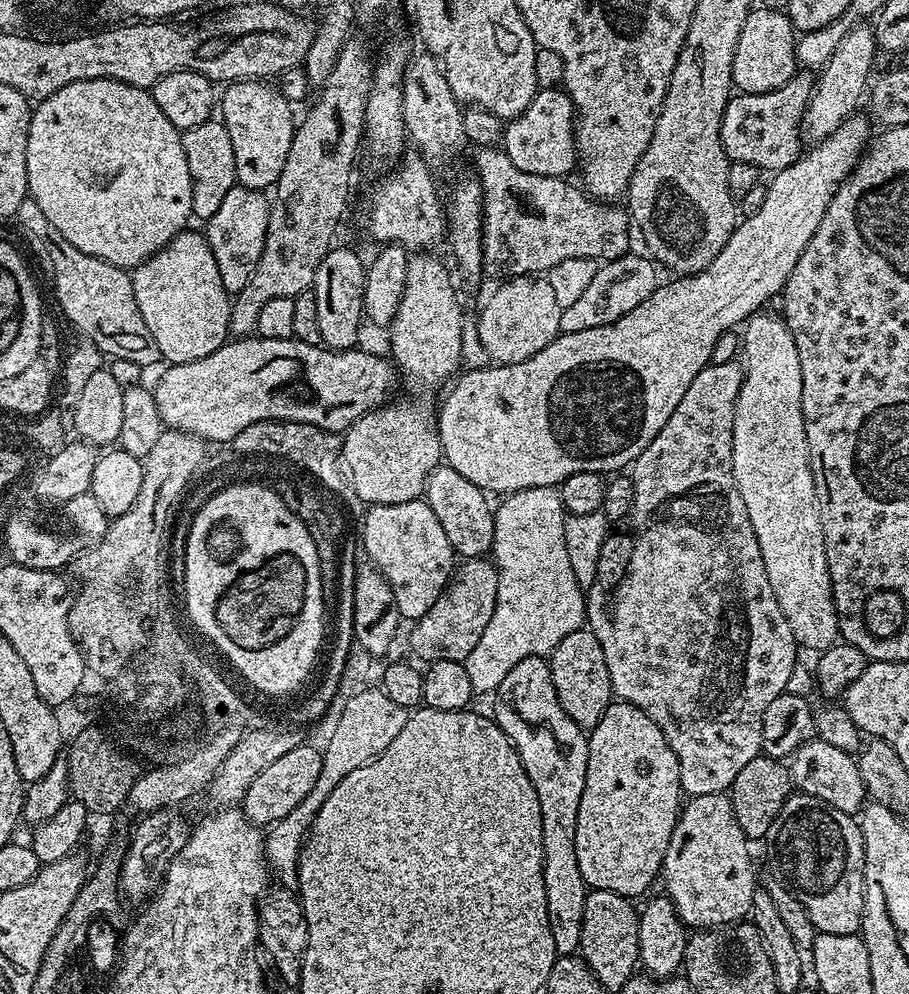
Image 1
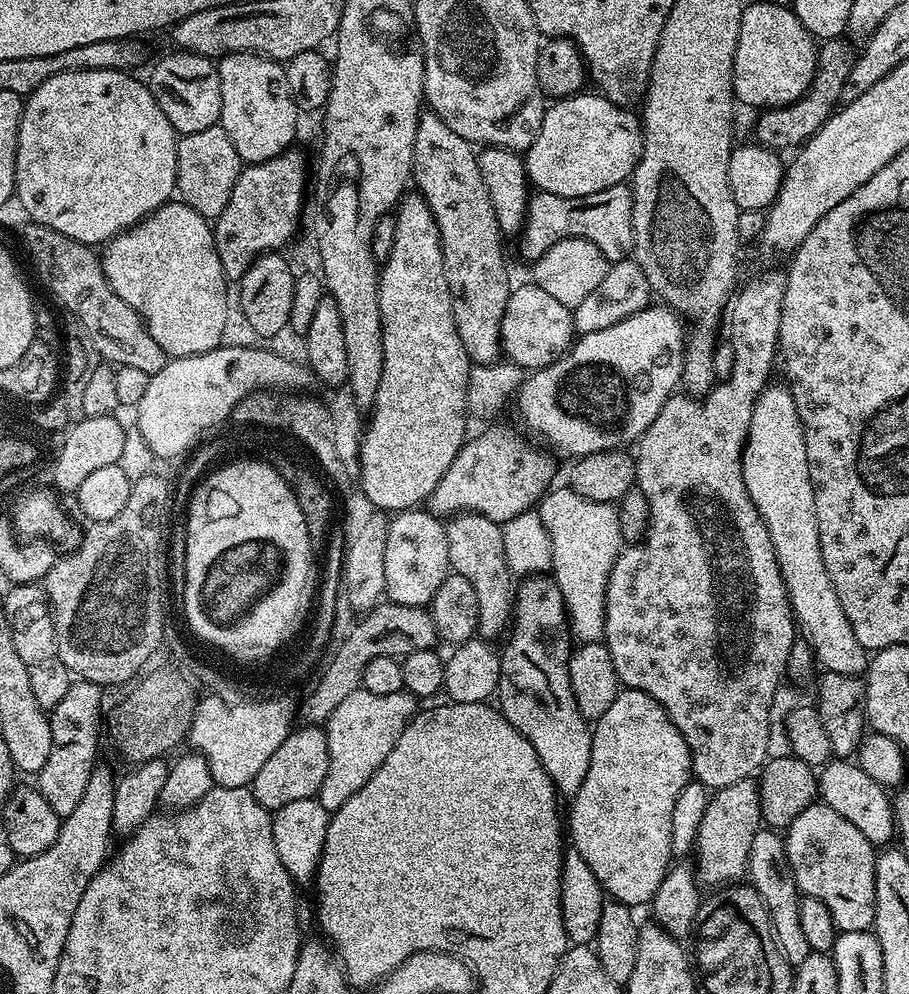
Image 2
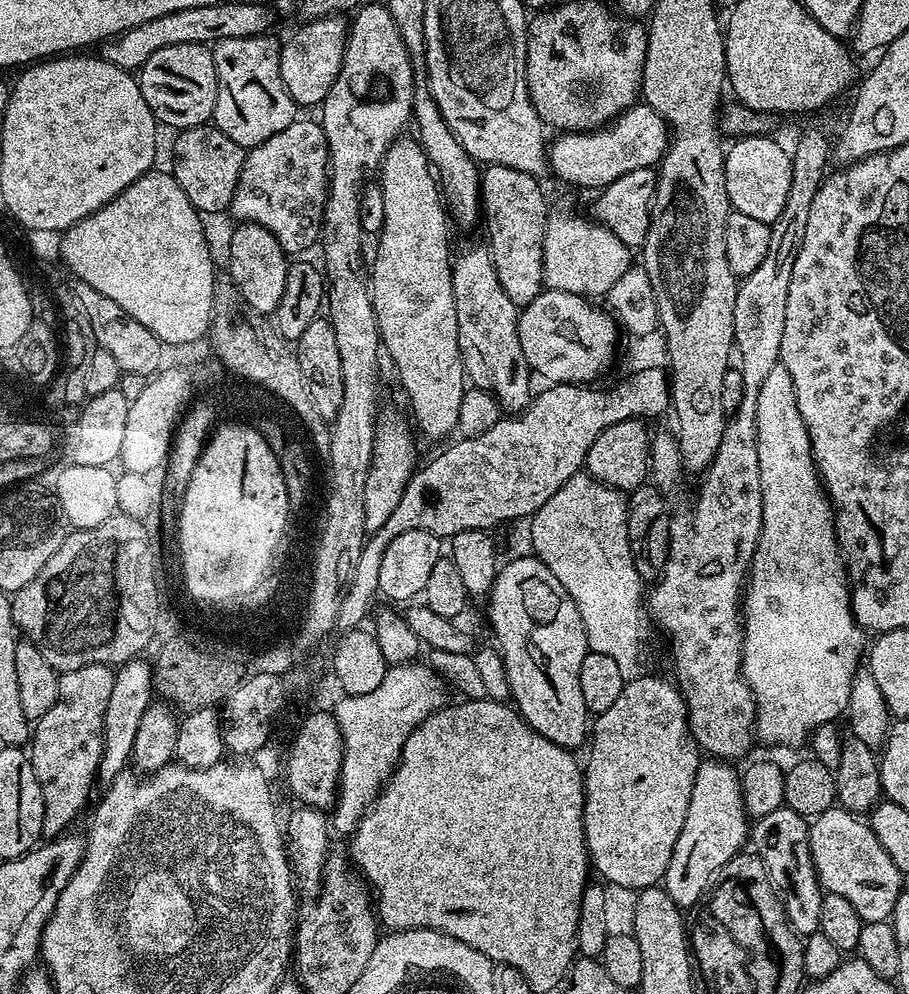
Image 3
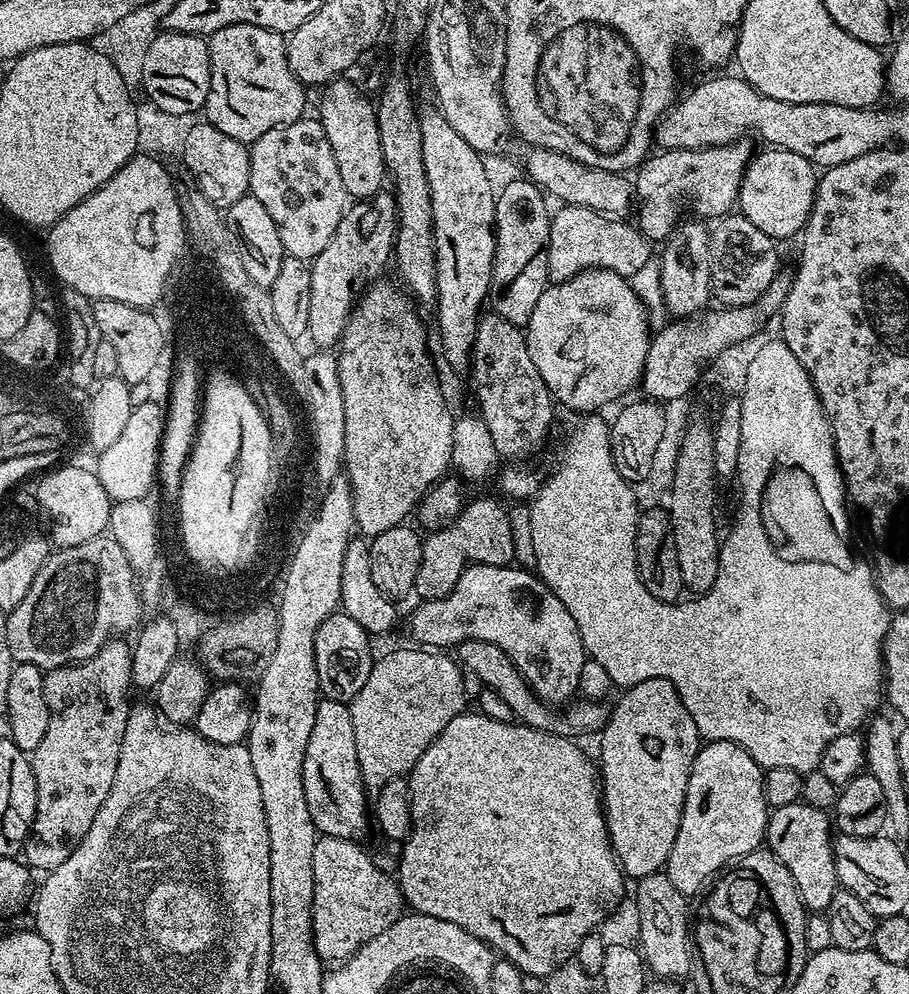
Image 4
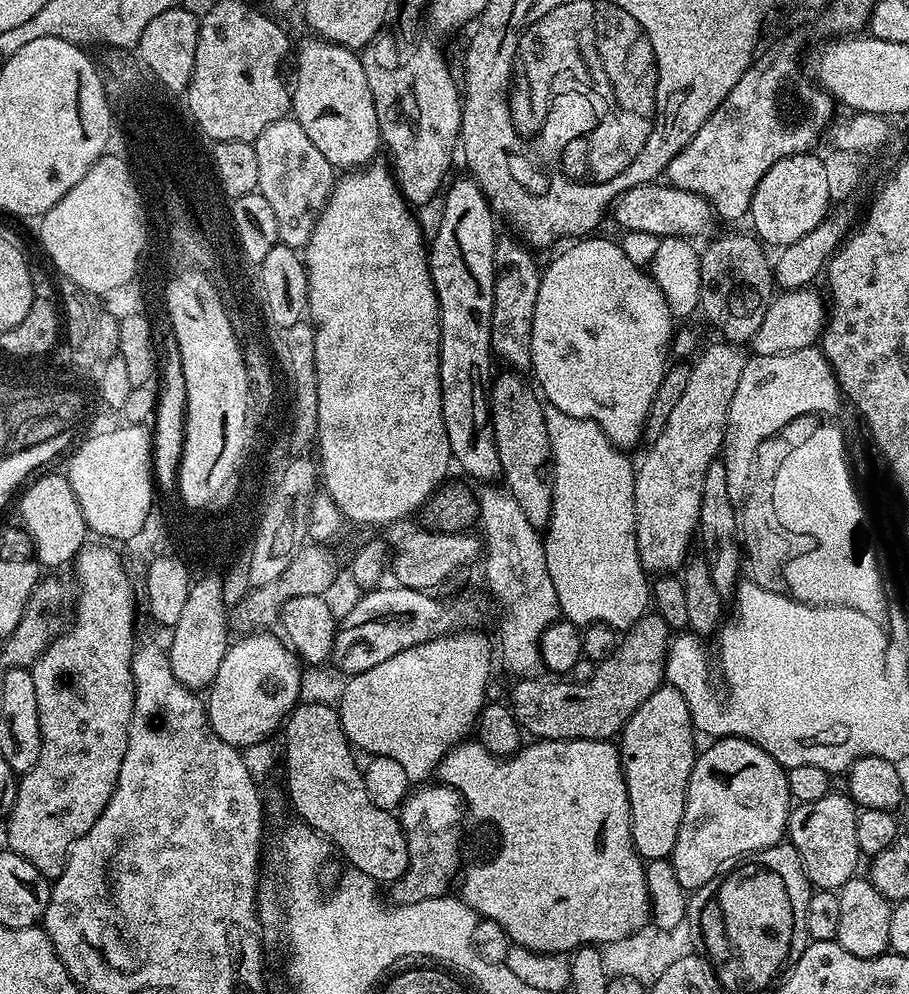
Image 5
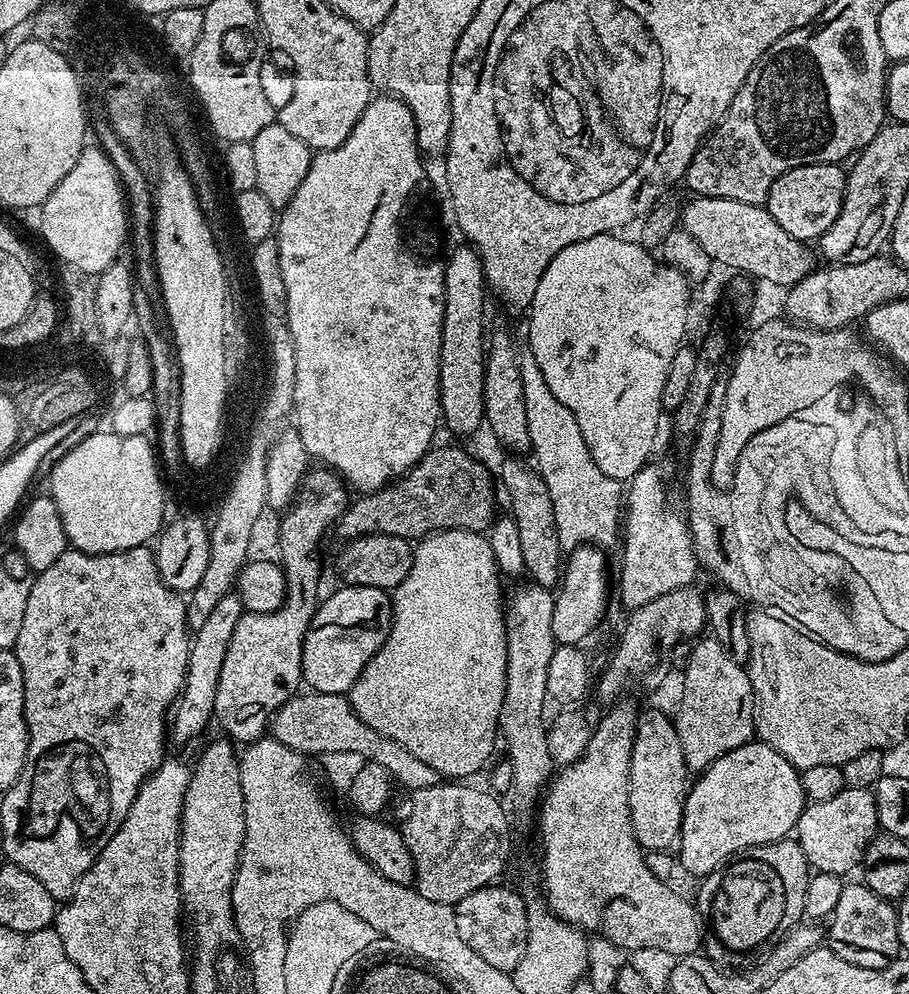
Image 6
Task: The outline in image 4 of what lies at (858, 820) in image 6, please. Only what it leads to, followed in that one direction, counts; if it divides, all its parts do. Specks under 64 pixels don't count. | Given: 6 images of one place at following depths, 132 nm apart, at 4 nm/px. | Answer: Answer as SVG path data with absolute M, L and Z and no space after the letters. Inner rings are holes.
M797 802L790 806L778 806L769 811L767 851L774 853L782 862L782 866L790 870L805 909L816 914L828 909L834 894L838 891L833 843L834 824L825 809Z

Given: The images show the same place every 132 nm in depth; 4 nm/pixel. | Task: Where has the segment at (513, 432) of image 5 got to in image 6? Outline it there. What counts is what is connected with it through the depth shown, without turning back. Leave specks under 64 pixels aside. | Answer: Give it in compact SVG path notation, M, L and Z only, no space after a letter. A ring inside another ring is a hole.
M508 458L498 472L498 480L508 491L508 500L512 503L510 515L518 526L518 542L522 545L522 558L526 562L525 573L531 583L541 588L555 589L562 580L562 569L566 563L566 549L559 542L558 526L555 524L554 505L550 500L550 493L546 482L535 467L523 468L519 459Z

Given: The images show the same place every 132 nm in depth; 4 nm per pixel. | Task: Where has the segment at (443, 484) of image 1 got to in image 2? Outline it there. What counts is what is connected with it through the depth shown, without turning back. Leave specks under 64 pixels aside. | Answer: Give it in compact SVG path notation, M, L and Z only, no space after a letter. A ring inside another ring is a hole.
M477 512L457 513L445 523L447 534L448 562L451 571L466 581L474 589L478 605L478 626L476 627L477 637L489 642L495 641L494 638L501 636L509 627L512 611L514 608L514 580L512 573L505 560L505 538L503 527L486 518Z

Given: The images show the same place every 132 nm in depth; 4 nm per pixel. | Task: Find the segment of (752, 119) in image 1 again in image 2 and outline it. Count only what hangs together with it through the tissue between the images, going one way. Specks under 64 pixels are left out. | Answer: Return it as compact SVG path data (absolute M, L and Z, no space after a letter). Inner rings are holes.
M837 38L825 40L816 50L816 73L812 84L802 98L784 108L770 108L759 113L760 121L756 124L755 139L764 147L773 150L792 148L806 143L825 122L831 118L840 104L842 86L846 86L846 78L850 78L850 70L854 59L854 48L847 44L847 39Z

